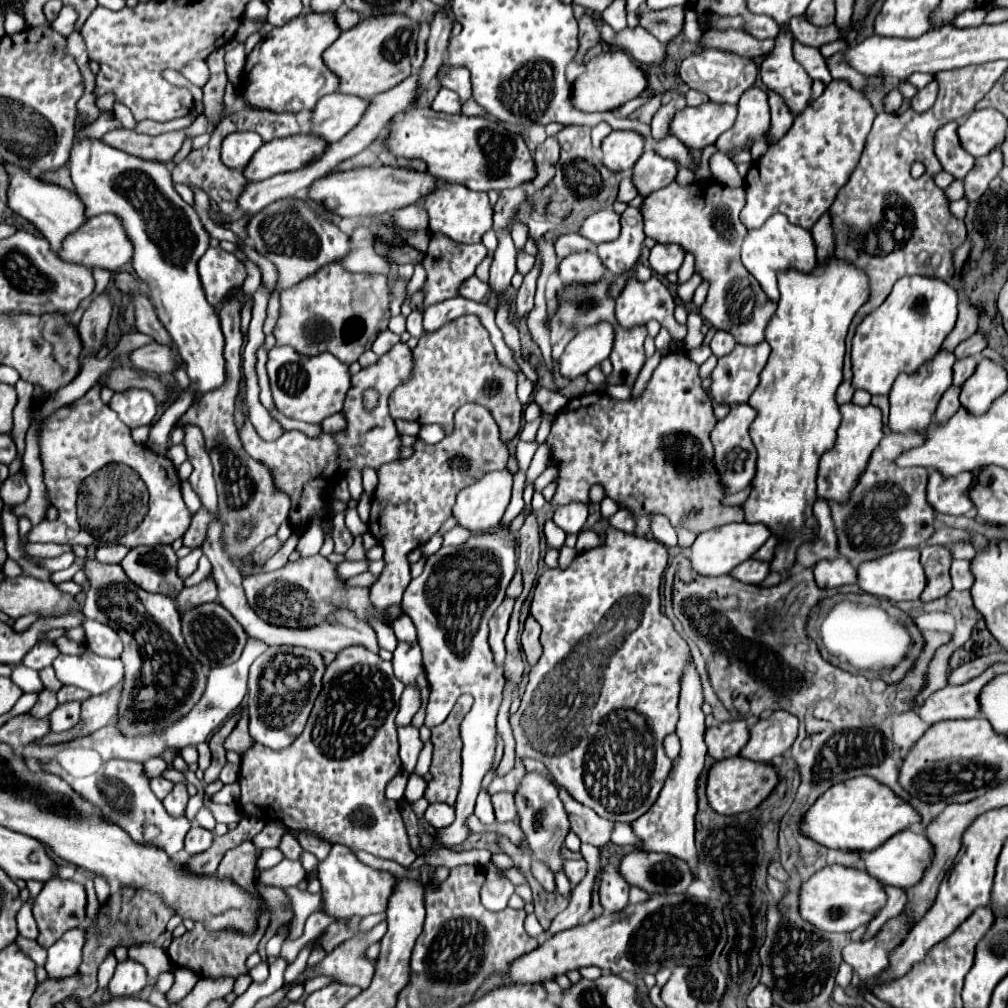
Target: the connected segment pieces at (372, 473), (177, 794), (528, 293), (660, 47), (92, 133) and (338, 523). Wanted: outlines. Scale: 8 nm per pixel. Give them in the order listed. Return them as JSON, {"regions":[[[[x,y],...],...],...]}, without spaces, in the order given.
{"regions":[[[[365,468],[361,472],[362,485],[366,493],[373,495],[378,484],[377,472],[372,468]]],[[[176,784],[172,794],[168,794],[164,798],[164,808],[172,816],[182,816],[184,810],[186,810],[186,804],[188,804],[188,792],[186,792],[184,784]]],[[[536,258],[536,266],[532,268],[530,274],[524,276],[524,282],[522,282],[520,290],[518,290],[518,296],[516,296],[516,314],[514,314],[514,320],[512,320],[514,326],[518,326],[520,318],[526,316],[532,310],[532,306],[534,306],[534,290],[536,290],[536,278],[538,278],[538,264],[540,262]]],[[[604,20],[596,22],[596,28],[600,32],[600,40],[608,46],[620,46],[626,54],[630,54],[636,62],[642,66],[660,64],[664,60],[666,48],[662,42],[658,42],[650,32],[646,32],[642,26],[626,26],[624,30],[616,32],[612,30]]],[[[100,114],[100,118],[90,126],[90,128],[82,128],[82,130],[78,130],[76,132],[76,138],[74,138],[74,144],[76,142],[80,142],[82,138],[86,138],[88,136],[88,140],[98,140],[98,138],[102,138],[108,130],[112,130],[112,128],[120,128],[122,124],[114,118],[114,114]]],[[[344,512],[335,514],[333,516],[333,540],[334,540],[334,552],[339,554],[345,554],[345,552],[353,544],[354,538],[345,525]]]]}

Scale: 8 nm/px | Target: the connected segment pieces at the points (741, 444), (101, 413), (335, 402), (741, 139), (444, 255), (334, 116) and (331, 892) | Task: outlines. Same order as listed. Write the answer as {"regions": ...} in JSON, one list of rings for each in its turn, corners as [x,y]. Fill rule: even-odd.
{"regions":[[[[748,404],[732,406],[726,418],[722,418],[716,428],[712,430],[712,444],[714,444],[714,466],[720,476],[720,486],[724,486],[724,494],[736,494],[744,490],[756,472],[756,450],[748,436],[748,426],[756,418],[756,410]]],[[[94,384],[80,400],[56,410],[46,420],[44,428],[40,430],[40,456],[44,464],[44,484],[60,516],[56,522],[40,522],[38,526],[32,526],[26,540],[28,542],[56,542],[56,544],[70,544],[70,546],[72,544],[82,544],[82,546],[111,544],[111,541],[105,542],[92,538],[92,534],[88,534],[78,524],[76,492],[78,492],[80,482],[88,476],[86,470],[102,468],[108,462],[122,462],[126,466],[132,466],[140,474],[140,478],[144,478],[144,484],[148,486],[148,492],[150,492],[150,510],[146,514],[146,522],[142,522],[136,530],[121,536],[116,542],[130,546],[130,548],[140,545],[172,544],[174,540],[184,536],[192,520],[180,494],[176,468],[166,456],[160,456],[154,450],[142,444],[136,444],[132,440],[128,426],[124,426],[118,420],[116,412],[112,412],[110,406],[100,400],[100,390],[102,386]]],[[[274,346],[272,350],[268,350],[266,368],[274,404],[284,416],[320,424],[324,418],[342,410],[346,392],[350,388],[350,370],[348,364],[336,360],[336,356],[324,352],[312,358],[298,354],[288,346]]],[[[752,86],[740,96],[738,118],[734,126],[716,140],[716,148],[728,154],[736,148],[752,146],[758,140],[766,138],[768,128],[770,128],[768,96],[758,86]]],[[[432,234],[430,238],[430,246],[428,252],[422,260],[422,266],[426,270],[426,282],[422,286],[424,292],[424,308],[436,304],[436,302],[444,302],[446,298],[456,298],[458,296],[458,288],[460,284],[474,276],[476,266],[486,258],[486,246],[484,244],[456,244],[450,238],[444,238],[444,234]]],[[[328,94],[320,98],[312,116],[312,134],[324,136],[326,142],[338,142],[346,136],[364,116],[368,100],[352,94]]],[[[334,844],[332,852],[324,862],[318,864],[318,880],[322,886],[320,912],[332,916],[334,920],[346,920],[352,916],[366,918],[370,914],[382,914],[386,910],[388,896],[396,884],[396,878],[386,870],[374,870],[362,864],[346,846]]]]}

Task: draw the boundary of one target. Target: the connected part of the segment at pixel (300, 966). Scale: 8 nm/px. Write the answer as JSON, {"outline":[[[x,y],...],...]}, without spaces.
{"outline":[[[306,944],[299,952],[297,958],[286,969],[284,977],[285,983],[290,983],[295,980],[306,968],[307,960],[312,952],[313,944]]]}

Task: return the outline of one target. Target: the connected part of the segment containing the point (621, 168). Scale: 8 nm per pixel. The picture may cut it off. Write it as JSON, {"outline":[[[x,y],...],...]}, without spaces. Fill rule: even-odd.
{"outline":[[[614,130],[602,142],[604,164],[614,172],[630,172],[644,152],[644,136],[634,130]]]}

